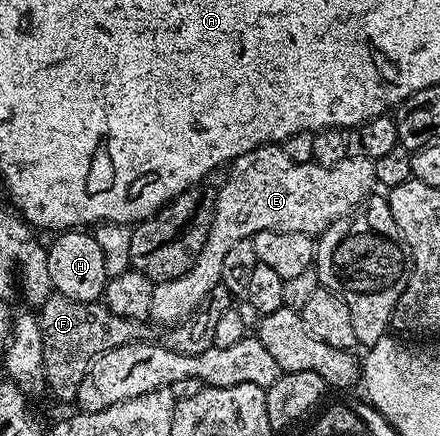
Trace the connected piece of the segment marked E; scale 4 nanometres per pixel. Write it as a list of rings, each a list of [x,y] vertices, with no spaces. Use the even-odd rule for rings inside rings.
[[[268,144],[250,150],[230,163],[219,194],[214,195],[215,215],[207,239],[191,269],[180,275],[183,282],[221,282],[221,264],[225,252],[242,238],[251,239],[257,232],[301,232],[318,236],[338,219],[345,218],[365,199],[376,185],[375,163],[369,158],[349,158],[336,166],[318,166],[316,162],[291,162],[282,145]]]

